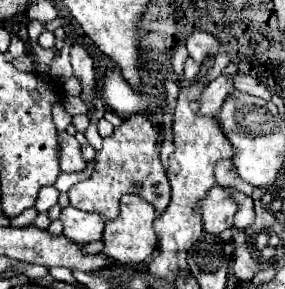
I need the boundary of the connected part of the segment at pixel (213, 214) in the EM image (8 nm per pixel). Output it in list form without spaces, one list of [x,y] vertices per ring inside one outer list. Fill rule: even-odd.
[[[214,186],[206,198],[198,202],[202,212],[202,226],[208,234],[220,234],[234,226],[234,214],[238,206],[224,194],[220,186]]]

